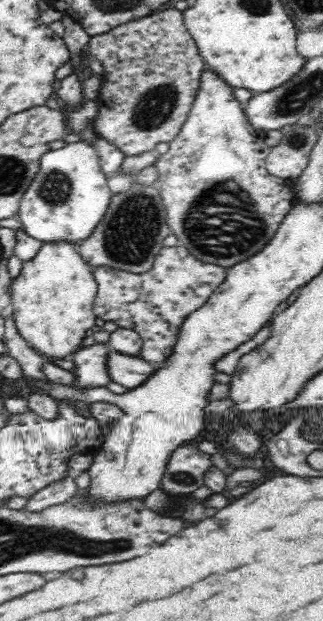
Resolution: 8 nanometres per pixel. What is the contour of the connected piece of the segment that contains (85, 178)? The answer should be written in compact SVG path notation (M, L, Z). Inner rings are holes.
M80 140L75 143L67 143L62 148L45 152L39 160L37 176L28 185L27 191L19 202L17 219L23 223L24 232L31 239L44 243L66 241L78 246L79 242L85 241L91 236L97 224L107 213L113 196L107 186L108 177L102 171L100 159L97 151L91 145L91 141Z

